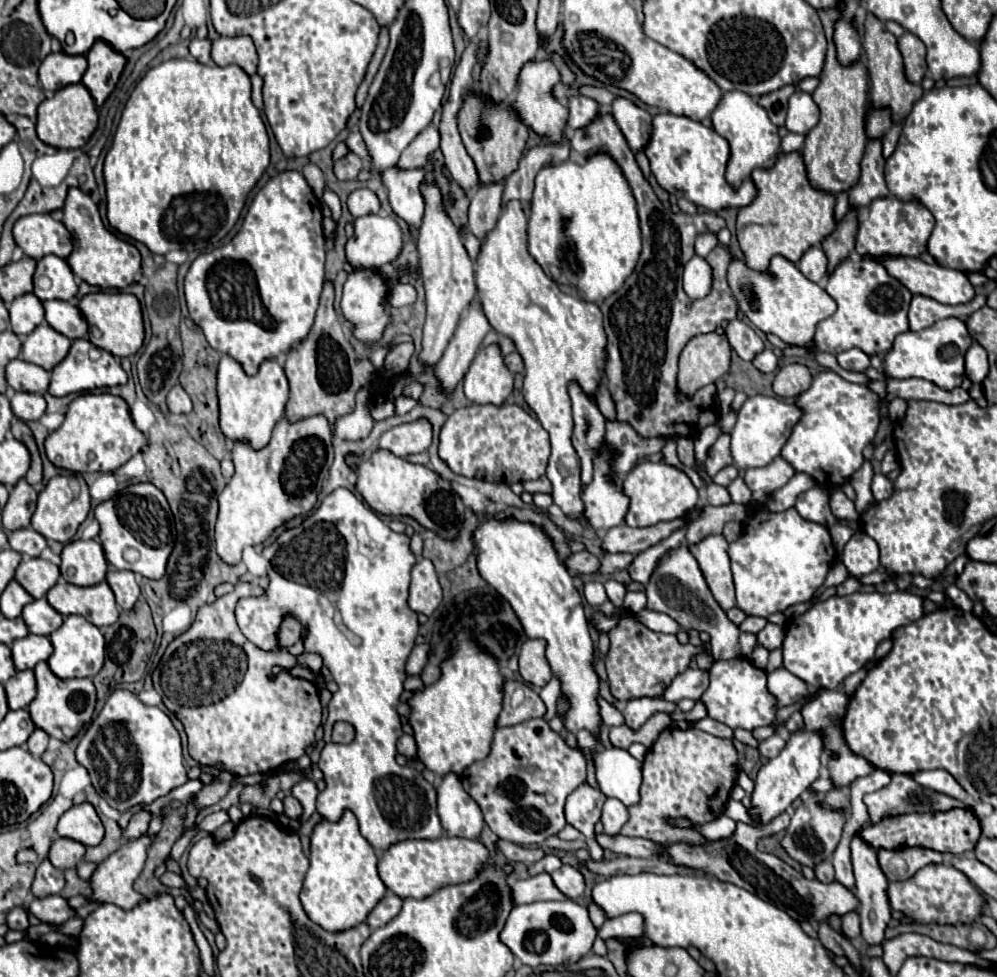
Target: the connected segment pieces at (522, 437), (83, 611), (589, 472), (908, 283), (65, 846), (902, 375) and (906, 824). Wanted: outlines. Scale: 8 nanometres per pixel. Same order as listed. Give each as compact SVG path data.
M515 403L503 405L469 405L453 411L439 435L439 457L465 477L479 477L485 481L521 483L545 475L551 455L549 435L541 423Z
M59 581L55 587L49 589L47 601L61 615L83 615L97 627L113 625L119 619L113 591L105 581L93 587L77 587L67 581Z
M577 381L569 383L569 397L573 403L573 447L581 459L583 487L593 479L593 455L599 451L605 437L605 417L595 399L587 395Z
M885 259L883 267L889 271L889 275L899 279L913 295L925 295L925 297L931 297L931 299L945 303L945 305L969 303L975 297L975 289L969 283L967 275L963 271L957 271L957 269L947 269L941 265L929 265L921 259Z
M57 837L51 845L49 851L49 861L59 869L59 871L67 871L67 869L75 869L79 861L83 861L85 857L85 847L73 839L61 839Z
M943 319L937 321L933 327L927 327L923 331L905 331L895 337L893 347L883 353L883 375L887 379L911 379L919 377L925 381L931 381L943 391L953 391L955 387L961 387L965 379L965 365L963 357L967 347L973 343L973 339L967 333L965 323L959 319Z
M953 809L947 813L893 815L893 817L881 819L879 823L871 823L871 825L859 829L859 837L875 851L879 851L879 849L897 851L903 847L925 847L925 849L933 849L939 853L953 853L953 855L971 853L973 847L977 845L979 835L981 835L981 827L977 823L977 817L971 811L961 811L961 809Z

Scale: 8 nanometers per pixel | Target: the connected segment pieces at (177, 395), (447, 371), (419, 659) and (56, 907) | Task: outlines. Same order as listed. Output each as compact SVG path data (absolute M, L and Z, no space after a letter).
M179 383L169 391L167 405L169 405L169 411L173 413L191 413L191 399Z
M473 299L469 309L463 313L453 339L449 341L441 361L437 363L437 377L447 393L451 393L459 379L467 373L483 337L489 333L491 325L483 313L479 299Z
M417 645L411 655L409 655L409 661L407 661L407 675L419 675L425 661L427 661L427 651L429 651L429 645Z
M49 895L49 897L43 897L43 899L35 897L29 903L27 909L35 917L39 917L41 921L55 923L55 925L61 925L61 923L65 923L67 919L73 917L73 911L69 911L69 905L61 895Z

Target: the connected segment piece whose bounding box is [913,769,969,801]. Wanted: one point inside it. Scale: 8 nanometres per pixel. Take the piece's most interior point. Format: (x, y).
(938, 780)

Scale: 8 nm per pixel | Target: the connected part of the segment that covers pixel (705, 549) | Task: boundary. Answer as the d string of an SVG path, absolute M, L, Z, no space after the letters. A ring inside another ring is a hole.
M707 535L699 543L691 545L687 543L689 551L697 559L703 577L717 599L717 603L727 611L729 607L735 605L735 589L733 589L733 579L731 579L731 569L729 569L729 557L727 557L727 547L729 541L723 535Z

